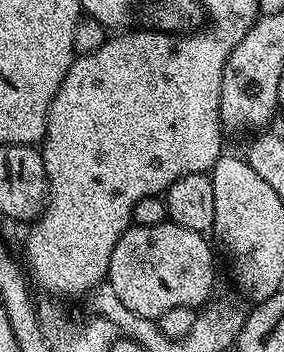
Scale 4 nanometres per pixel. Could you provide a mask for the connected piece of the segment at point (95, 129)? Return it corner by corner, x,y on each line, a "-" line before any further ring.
164,31
153,33
125,33
122,37
110,36
99,47
99,51
91,51
91,55
80,55
67,71
59,91
49,108
49,118
45,128
45,139
40,146
41,158
49,180
49,200
45,203
45,211
32,222
29,242
25,245
25,253
29,256
29,269
32,280
42,285
49,293
58,293
61,297
81,297
92,294
106,280
111,251
115,251
115,243
119,243
121,234
133,224
135,203
139,199
147,199
164,194
183,175
209,173
217,160
223,156
221,149
221,76
225,61
229,57
229,49
221,41
216,41
206,31
193,31
188,35
178,35

